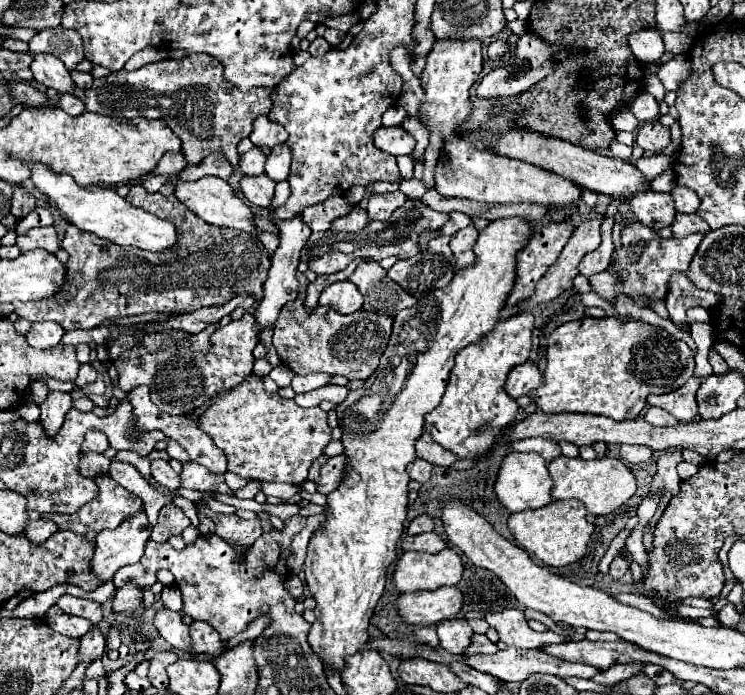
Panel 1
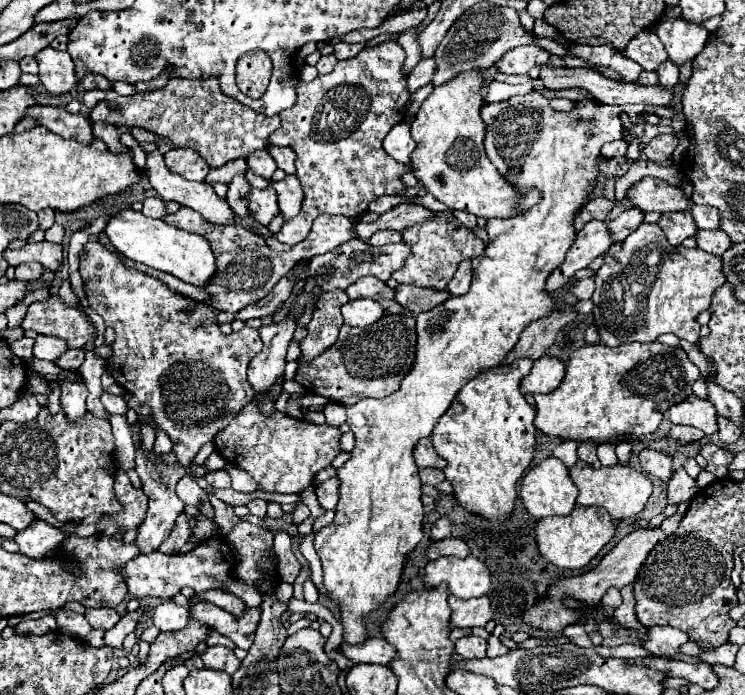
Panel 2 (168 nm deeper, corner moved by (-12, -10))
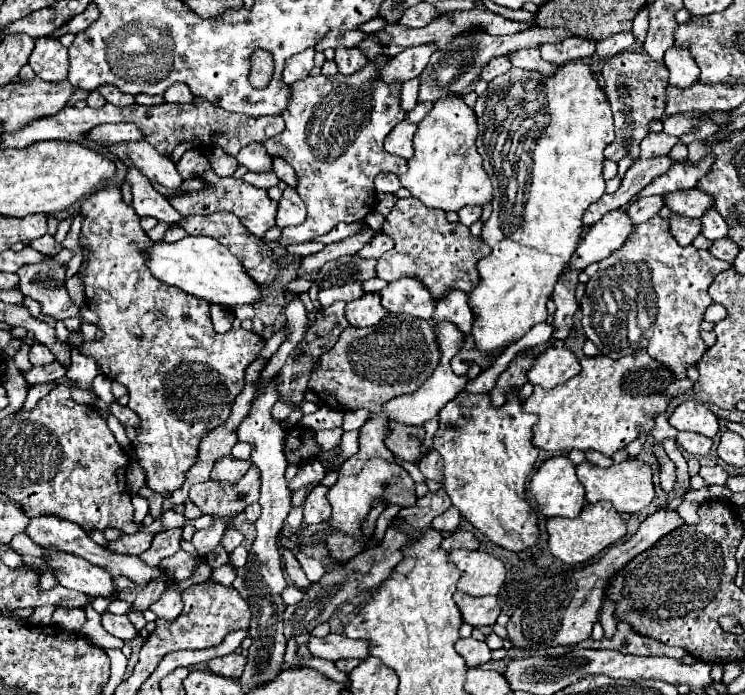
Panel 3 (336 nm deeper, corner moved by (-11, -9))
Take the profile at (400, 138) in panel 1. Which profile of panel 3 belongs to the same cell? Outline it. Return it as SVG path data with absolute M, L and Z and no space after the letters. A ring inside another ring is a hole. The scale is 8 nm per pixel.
M403 120L399 122L385 138L385 150L395 154L395 156L401 156L401 158L411 158L413 156L413 134L417 130L417 124L409 122L409 120Z

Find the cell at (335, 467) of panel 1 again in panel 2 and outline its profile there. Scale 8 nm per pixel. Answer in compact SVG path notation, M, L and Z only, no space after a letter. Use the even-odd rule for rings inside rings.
M332 477L324 483L320 483L316 487L316 495L318 495L318 503L328 511L328 509L336 509L336 503L338 503L338 489L340 489L340 479L338 477Z

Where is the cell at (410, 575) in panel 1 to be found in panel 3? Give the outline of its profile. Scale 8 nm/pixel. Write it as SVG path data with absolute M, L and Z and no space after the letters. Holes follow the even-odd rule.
M459 548L451 552L451 562L459 568L461 578L457 582L457 588L465 594L471 596L487 596L487 594L497 594L499 588L505 582L505 564L479 550L467 550Z

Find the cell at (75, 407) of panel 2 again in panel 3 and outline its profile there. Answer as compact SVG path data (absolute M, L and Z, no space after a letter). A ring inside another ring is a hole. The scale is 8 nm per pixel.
M71 350L71 366L67 370L67 376L79 384L81 390L87 390L93 382L93 378L99 374L99 366L95 358L81 354L79 350Z

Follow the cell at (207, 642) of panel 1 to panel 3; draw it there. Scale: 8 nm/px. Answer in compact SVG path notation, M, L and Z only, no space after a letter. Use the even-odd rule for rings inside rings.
M227 654L227 656L221 656L221 658L213 658L207 664L209 664L209 670L213 674L225 676L225 678L239 678L243 674L247 658L239 656L239 654Z

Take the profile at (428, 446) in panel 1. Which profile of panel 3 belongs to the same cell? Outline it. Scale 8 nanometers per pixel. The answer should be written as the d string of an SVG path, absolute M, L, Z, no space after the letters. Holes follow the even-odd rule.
M399 422L389 424L389 432L385 438L385 446L401 460L421 460L425 452L421 452L425 430L421 426L407 426Z

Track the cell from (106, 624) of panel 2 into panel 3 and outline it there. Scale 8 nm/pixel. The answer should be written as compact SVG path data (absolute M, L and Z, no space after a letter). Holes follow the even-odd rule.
M105 612L103 614L103 628L121 640L133 640L139 636L139 632L135 630L135 626L129 622L129 618L125 614L117 616L117 614Z

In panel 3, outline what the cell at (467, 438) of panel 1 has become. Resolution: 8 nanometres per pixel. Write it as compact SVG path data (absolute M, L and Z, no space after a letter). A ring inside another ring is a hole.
M461 392L457 398L441 408L441 426L433 438L433 448L445 462L443 486L453 506L457 506L461 514L497 546L511 552L523 552L539 542L537 514L525 498L525 486L539 456L539 450L531 444L531 428L537 422L537 416L525 414L521 410L521 400L513 392L507 398L507 404L503 404L501 408L493 408L487 394Z

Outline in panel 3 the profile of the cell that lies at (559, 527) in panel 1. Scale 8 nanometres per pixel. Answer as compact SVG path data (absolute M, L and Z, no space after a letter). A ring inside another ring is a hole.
M597 502L597 504L587 504L577 518L549 518L547 532L549 532L551 554L567 564L579 564L587 562L589 558L593 558L595 554L599 554L601 550L623 538L627 534L627 526L623 514L619 514L611 506L611 502Z

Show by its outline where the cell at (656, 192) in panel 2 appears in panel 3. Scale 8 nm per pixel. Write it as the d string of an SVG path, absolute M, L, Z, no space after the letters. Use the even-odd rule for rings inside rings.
M677 190L665 196L665 204L673 214L681 214L687 218L701 218L709 208L713 208L713 198L703 194L701 190Z

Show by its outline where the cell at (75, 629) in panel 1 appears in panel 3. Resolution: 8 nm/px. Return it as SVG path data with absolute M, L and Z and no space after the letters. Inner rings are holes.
M61 606L53 612L53 624L63 628L63 630L79 632L83 622L85 622L85 610L83 608L65 608L65 606Z

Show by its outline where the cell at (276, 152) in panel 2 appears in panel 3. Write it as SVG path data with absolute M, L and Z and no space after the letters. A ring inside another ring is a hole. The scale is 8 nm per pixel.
M273 158L273 172L275 172L277 178L283 180L287 186L297 188L297 176L295 176L295 170L293 170L283 158Z

